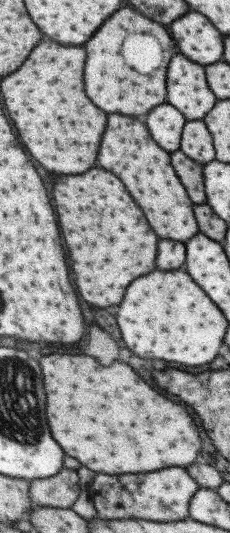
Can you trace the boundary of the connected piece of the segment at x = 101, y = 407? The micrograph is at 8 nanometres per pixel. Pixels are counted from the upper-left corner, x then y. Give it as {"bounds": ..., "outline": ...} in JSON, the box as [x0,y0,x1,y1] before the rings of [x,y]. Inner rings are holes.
{"bounds":[39,354,201,474],"outline":[[[67,354],[39,356],[39,364],[45,390],[45,416],[51,436],[59,448],[67,456],[79,460],[81,466],[103,474],[135,474],[167,466],[193,464],[201,448],[201,440],[191,416],[181,406],[151,390],[127,364],[113,362],[109,366],[101,366],[89,356]]]}

